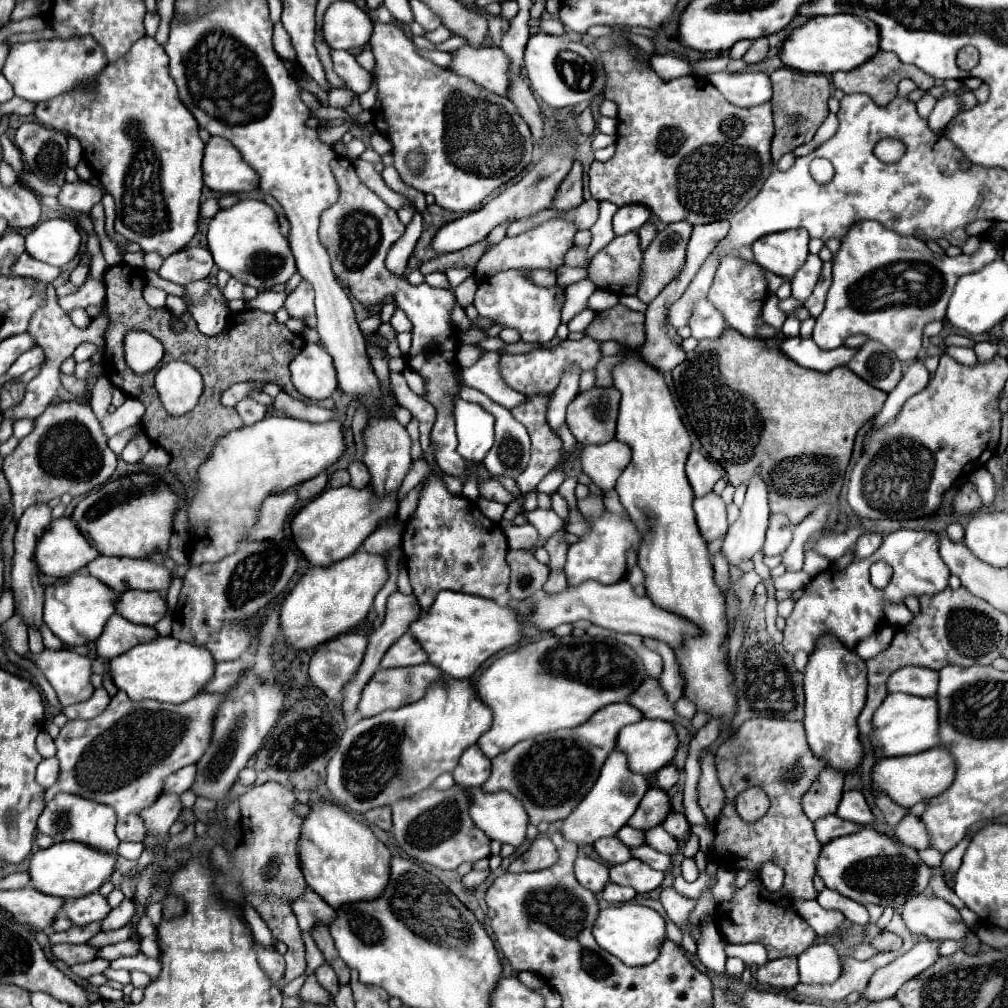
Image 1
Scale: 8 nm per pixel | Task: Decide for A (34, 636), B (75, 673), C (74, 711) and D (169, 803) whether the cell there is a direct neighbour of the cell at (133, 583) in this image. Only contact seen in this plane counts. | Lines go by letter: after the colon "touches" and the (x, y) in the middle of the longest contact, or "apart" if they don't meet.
A: apart
B: apart
C: apart
D: apart

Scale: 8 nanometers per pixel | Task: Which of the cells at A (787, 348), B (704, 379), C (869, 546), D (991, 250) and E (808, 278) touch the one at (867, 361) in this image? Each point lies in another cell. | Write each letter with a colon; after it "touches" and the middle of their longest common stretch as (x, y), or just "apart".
A: touches (851, 357)
B: touches (864, 379)
C: apart
D: touches (888, 349)
E: apart

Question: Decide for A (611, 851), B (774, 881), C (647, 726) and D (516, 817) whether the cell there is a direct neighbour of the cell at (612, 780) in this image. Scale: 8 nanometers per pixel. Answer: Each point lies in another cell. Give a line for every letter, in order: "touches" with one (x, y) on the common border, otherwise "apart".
A: touches (603, 838)
B: apart
C: touches (627, 763)
D: apart

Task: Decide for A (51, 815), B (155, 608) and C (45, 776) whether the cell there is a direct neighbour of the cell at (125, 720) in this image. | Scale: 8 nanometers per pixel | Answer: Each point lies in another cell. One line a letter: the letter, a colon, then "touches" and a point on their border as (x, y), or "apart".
A: touches (94, 801)
B: apart
C: touches (59, 772)

